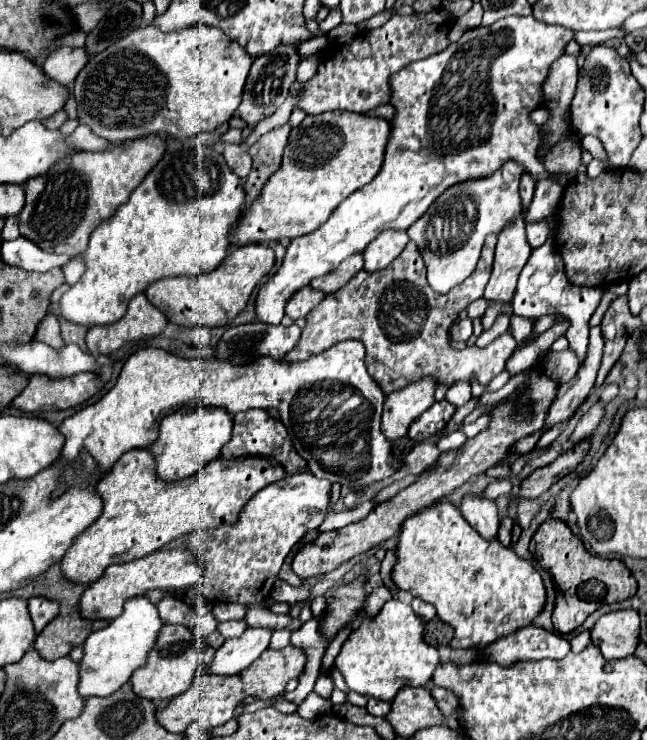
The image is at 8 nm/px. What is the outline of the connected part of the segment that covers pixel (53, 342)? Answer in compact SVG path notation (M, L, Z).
M48 314L48 316L40 322L40 326L38 326L38 330L36 330L36 340L46 342L46 344L52 346L52 348L60 348L60 346L64 344L62 338L60 338L58 318L56 318L54 314Z

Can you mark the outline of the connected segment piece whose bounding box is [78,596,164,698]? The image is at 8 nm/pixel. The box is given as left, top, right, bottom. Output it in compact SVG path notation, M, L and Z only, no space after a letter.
M136 596L124 604L124 612L112 620L106 628L96 630L84 642L84 658L80 662L80 688L78 692L84 698L90 696L110 696L122 684L130 680L134 670L146 664L150 650L154 650L158 634L164 626L156 604L146 596Z

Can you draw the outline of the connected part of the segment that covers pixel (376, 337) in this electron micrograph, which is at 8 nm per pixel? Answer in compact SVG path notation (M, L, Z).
M494 234L488 236L476 270L460 286L456 286L456 290L438 294L428 286L424 260L418 246L410 240L404 252L388 268L378 272L360 270L346 286L326 294L324 300L306 316L302 338L284 356L284 360L302 362L328 350L338 340L352 338L364 342L368 370L388 370L388 394L428 376L436 378L436 382L446 388L456 382L472 382L472 378L476 378L482 386L488 386L488 382L504 370L504 364L512 356L518 342L510 334L498 336L482 350L452 350L448 342L450 326L456 322L460 308L466 308L484 294L492 272L496 242L498 238Z

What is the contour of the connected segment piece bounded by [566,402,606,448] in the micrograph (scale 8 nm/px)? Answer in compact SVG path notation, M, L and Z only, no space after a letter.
M596 402L596 404L580 418L580 422L578 422L578 426L576 426L574 434L572 434L572 440L568 442L566 448L572 448L576 442L580 442L580 440L586 438L588 434L592 434L592 432L598 428L598 424L604 420L604 414L606 414L606 410L604 410L602 402Z

